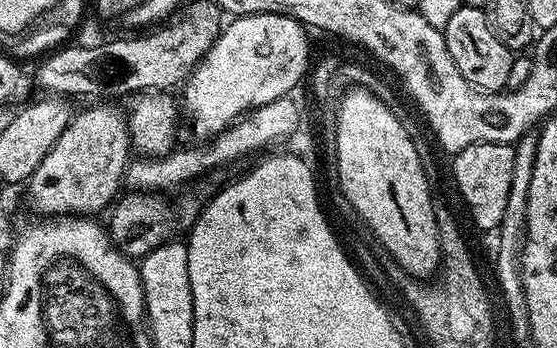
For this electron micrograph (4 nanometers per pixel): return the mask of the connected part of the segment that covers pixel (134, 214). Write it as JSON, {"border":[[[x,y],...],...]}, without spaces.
{"border":[[[130,191],[119,196],[115,200],[108,216],[108,232],[111,241],[119,246],[123,253],[131,259],[141,259],[147,253],[151,253],[156,247],[160,247],[164,242],[171,240],[172,235],[178,229],[178,225],[183,231],[189,230],[197,221],[200,212],[200,201],[194,197],[182,197],[174,206],[166,203],[162,195],[148,191]]]}

